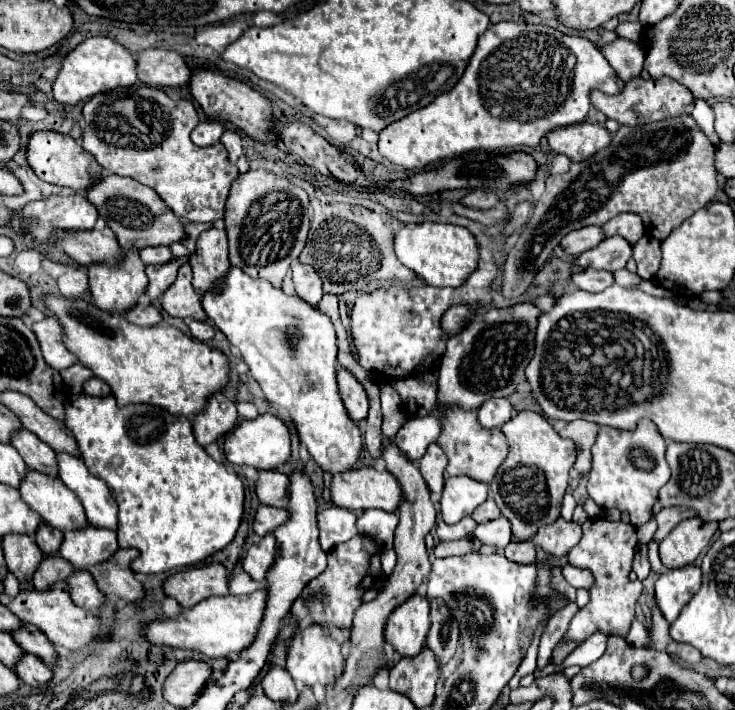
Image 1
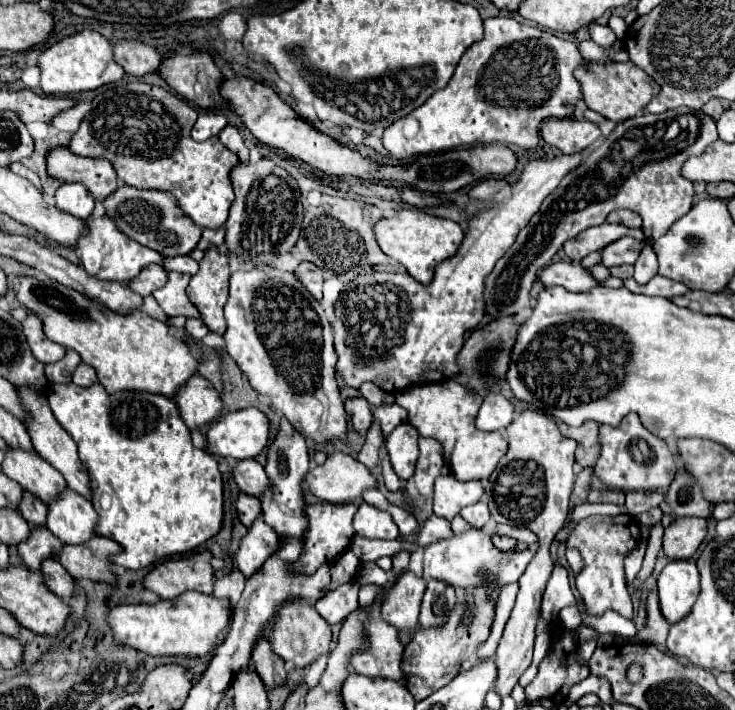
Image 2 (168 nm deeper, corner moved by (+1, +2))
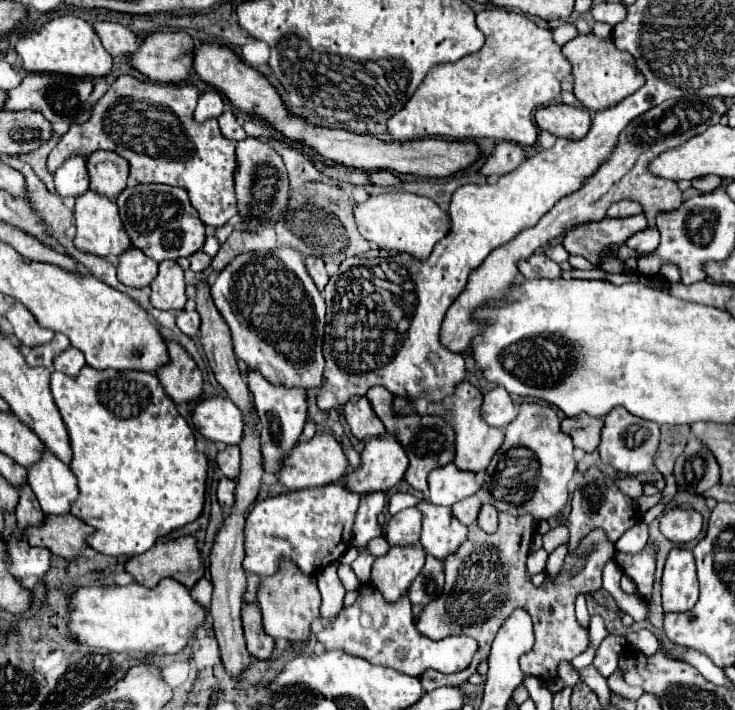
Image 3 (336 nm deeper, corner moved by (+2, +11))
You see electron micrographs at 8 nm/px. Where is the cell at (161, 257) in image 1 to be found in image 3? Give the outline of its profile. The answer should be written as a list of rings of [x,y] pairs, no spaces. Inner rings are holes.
[[[196,251],[196,253],[190,257],[190,269],[192,269],[194,273],[204,271],[210,263],[212,263],[212,257],[208,257],[204,251]]]

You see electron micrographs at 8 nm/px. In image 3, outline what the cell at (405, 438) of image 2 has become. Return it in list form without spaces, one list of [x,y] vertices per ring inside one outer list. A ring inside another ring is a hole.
[[[386,433],[384,437],[376,437],[366,443],[366,447],[360,455],[360,467],[344,477],[344,481],[346,481],[344,485],[346,485],[346,489],[350,489],[352,493],[358,493],[358,495],[376,493],[376,491],[388,493],[404,477],[406,469],[408,469],[408,457],[402,449],[402,445],[390,433]]]

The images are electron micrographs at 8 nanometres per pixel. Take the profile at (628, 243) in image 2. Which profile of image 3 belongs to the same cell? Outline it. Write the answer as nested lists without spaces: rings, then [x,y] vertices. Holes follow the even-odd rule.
[[[648,227],[636,235],[632,235],[628,241],[626,241],[628,247],[636,249],[638,253],[652,253],[658,245],[660,245],[660,233],[656,227]]]

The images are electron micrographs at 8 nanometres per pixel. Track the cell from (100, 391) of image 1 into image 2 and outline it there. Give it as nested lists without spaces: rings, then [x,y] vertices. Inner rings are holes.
[[[79,364],[77,366],[77,370],[73,372],[73,384],[77,384],[77,386],[83,386],[83,388],[87,388],[87,386],[93,386],[93,384],[97,384],[99,382],[99,378],[95,376],[95,370],[91,368],[91,366],[87,366],[87,364]]]

